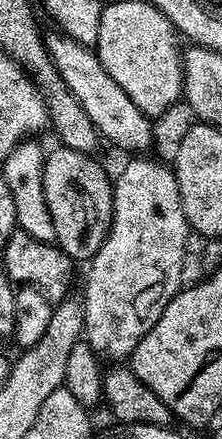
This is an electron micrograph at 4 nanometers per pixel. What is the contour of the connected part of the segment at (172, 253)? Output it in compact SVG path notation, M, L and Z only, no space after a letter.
M134 156L130 163L119 172L118 178L113 179L114 183L114 219L110 225L108 236L104 240L104 244L96 252L96 256L89 259L86 270L86 287L80 293L80 301L82 304L82 324L84 327L85 345L92 347L94 353L99 359L114 358L110 360L126 360L134 353L134 350L140 344L140 340L144 340L144 336L156 324L156 320L160 320L160 316L164 312L164 308L172 299L177 296L179 290L183 289L182 269L186 266L186 237L191 237L192 231L186 224L184 216L184 208L180 200L180 188L178 181L174 175L173 169L169 165L166 166L162 162L153 162L152 159L146 158L150 156Z

